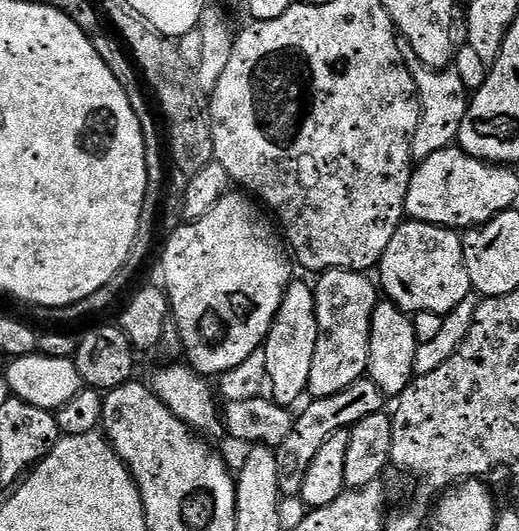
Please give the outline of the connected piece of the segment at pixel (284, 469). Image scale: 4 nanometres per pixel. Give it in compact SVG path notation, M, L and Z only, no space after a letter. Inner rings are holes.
M370 379L356 381L350 387L346 387L346 391L338 391L338 395L317 397L307 403L309 405L301 413L295 414L290 435L282 439L280 446L275 449L281 498L300 496L302 483L306 480L306 471L310 471L310 463L314 460L314 455L318 455L322 443L326 443L330 435L343 429L351 430L352 426L366 419L366 415L382 413L386 409L383 391Z

